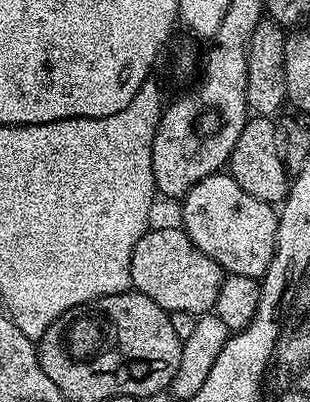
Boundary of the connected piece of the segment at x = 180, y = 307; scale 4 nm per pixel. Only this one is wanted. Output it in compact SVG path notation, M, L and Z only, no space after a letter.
M153 226L141 237L138 245L134 245L134 253L130 261L132 287L140 294L150 297L154 305L169 313L181 311L197 317L211 312L218 301L218 289L226 278L220 266L179 226Z

